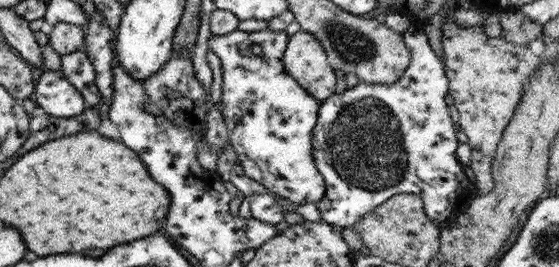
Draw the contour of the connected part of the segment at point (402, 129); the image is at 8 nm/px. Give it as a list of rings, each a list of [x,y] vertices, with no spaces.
[[[420,16],[410,17],[410,27],[404,33],[404,42],[411,53],[409,66],[405,69],[403,76],[395,82],[395,84],[365,84],[365,82],[357,83],[353,88],[347,88],[343,93],[333,93],[329,98],[321,102],[317,115],[317,122],[313,127],[313,137],[311,137],[311,146],[313,146],[313,162],[317,166],[325,182],[325,197],[316,204],[318,212],[321,214],[325,223],[331,224],[337,228],[344,228],[355,225],[362,216],[377,209],[385,200],[396,196],[397,194],[418,194],[423,200],[425,213],[441,228],[450,230],[452,224],[456,221],[457,215],[466,213],[468,205],[475,200],[475,184],[473,184],[464,174],[463,164],[456,158],[456,150],[460,145],[455,137],[457,126],[451,120],[448,105],[445,102],[445,95],[449,93],[449,80],[445,74],[444,64],[441,59],[435,55],[435,51],[431,49],[431,45],[425,34],[425,27],[430,19],[421,18]]]

